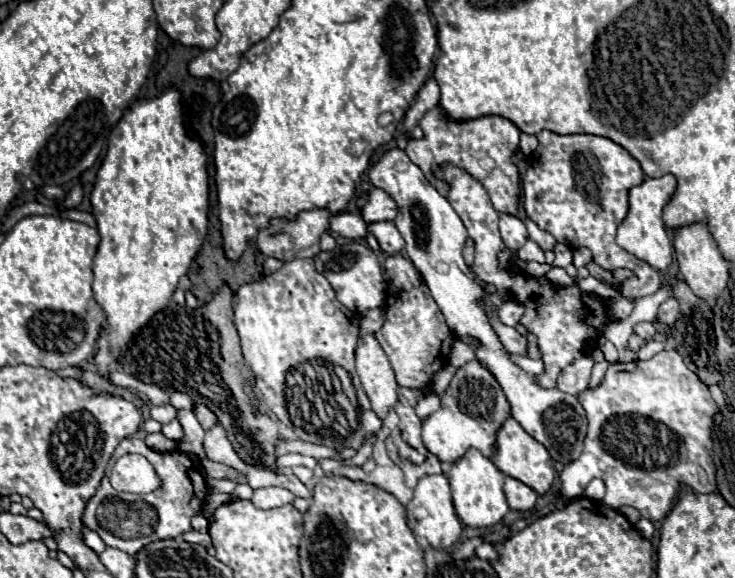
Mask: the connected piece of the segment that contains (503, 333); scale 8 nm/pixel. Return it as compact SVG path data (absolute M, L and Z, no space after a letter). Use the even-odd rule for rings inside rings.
M497 316L491 318L491 324L499 336L499 340L503 342L503 346L507 348L507 352L511 354L519 354L519 356L527 356L527 338L521 336L515 328L509 328L505 324L501 324L497 320Z

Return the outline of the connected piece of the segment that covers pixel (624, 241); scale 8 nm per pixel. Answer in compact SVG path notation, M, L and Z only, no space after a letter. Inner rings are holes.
M671 174L663 178L647 178L643 184L631 188L629 192L629 214L623 224L617 228L617 244L647 262L655 270L669 270L673 264L673 246L663 226L663 208L669 204L677 188L677 182Z

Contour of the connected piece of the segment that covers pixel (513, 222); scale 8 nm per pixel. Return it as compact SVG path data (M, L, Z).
M501 214L499 230L501 230L501 238L503 238L503 242L505 242L505 246L509 250L519 250L525 244L525 240L527 240L525 222L519 220L517 216Z

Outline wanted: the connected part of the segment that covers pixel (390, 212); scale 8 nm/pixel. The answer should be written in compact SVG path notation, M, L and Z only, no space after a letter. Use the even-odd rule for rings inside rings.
M371 188L365 208L361 210L361 216L367 224L375 222L393 222L397 216L397 204L391 200L391 196L379 188Z

